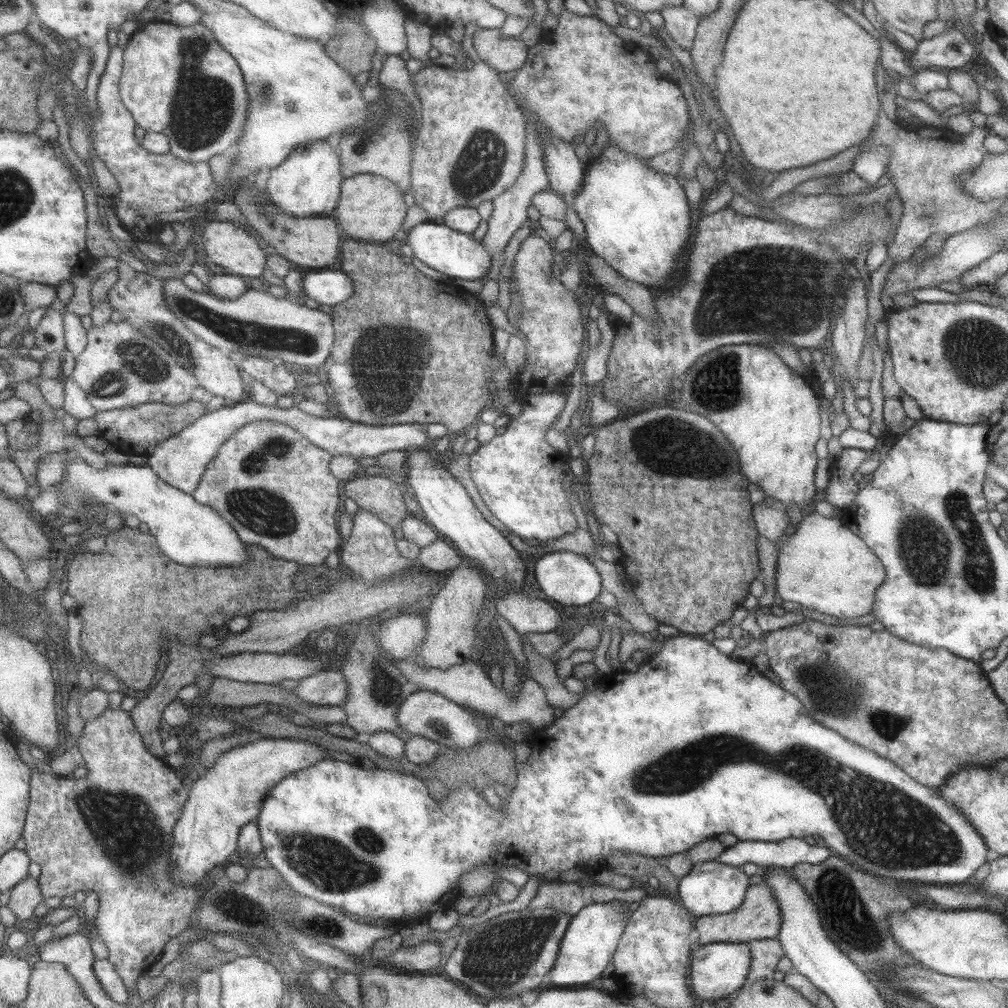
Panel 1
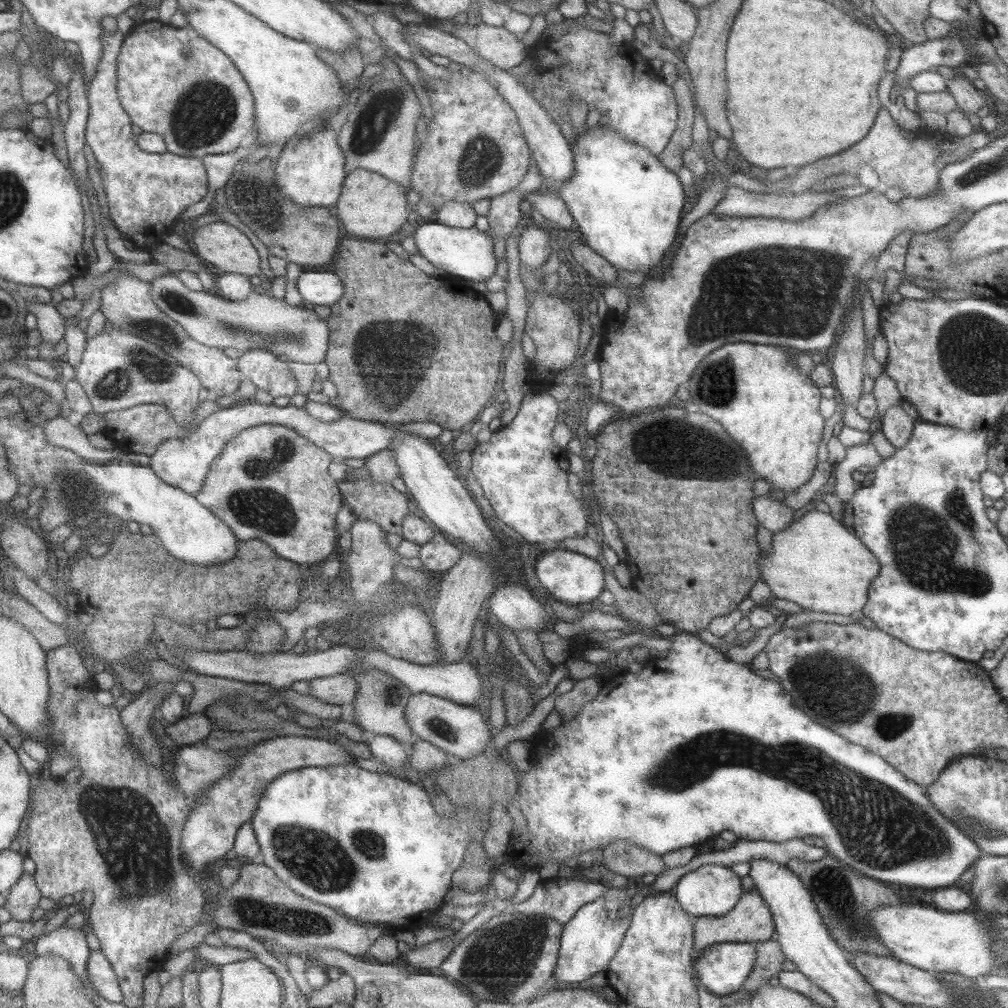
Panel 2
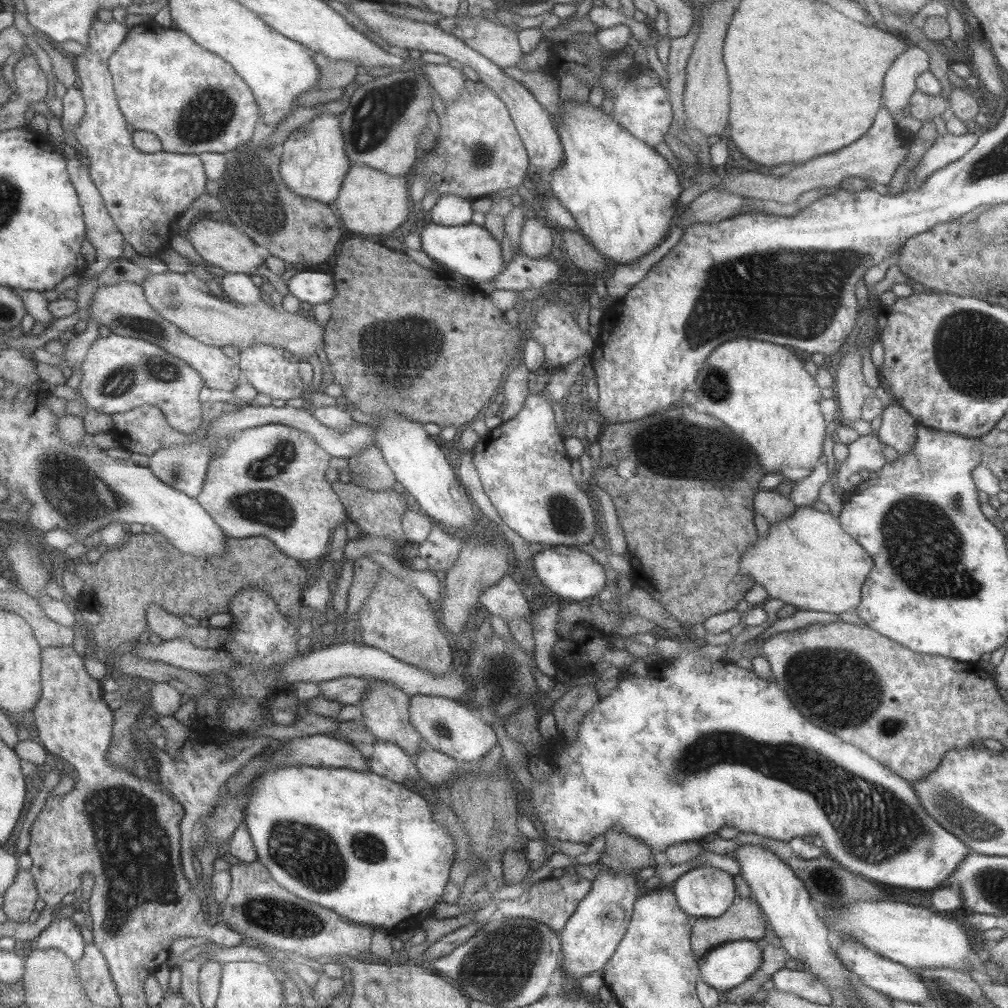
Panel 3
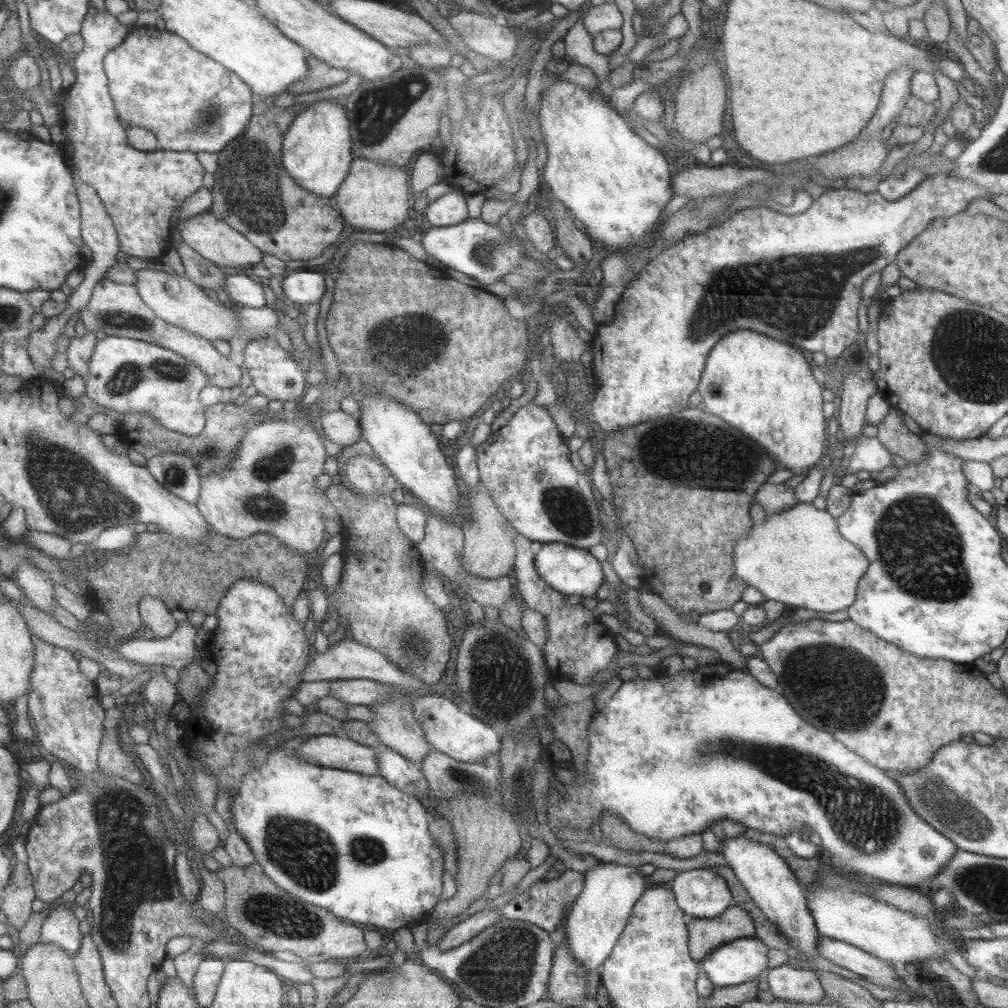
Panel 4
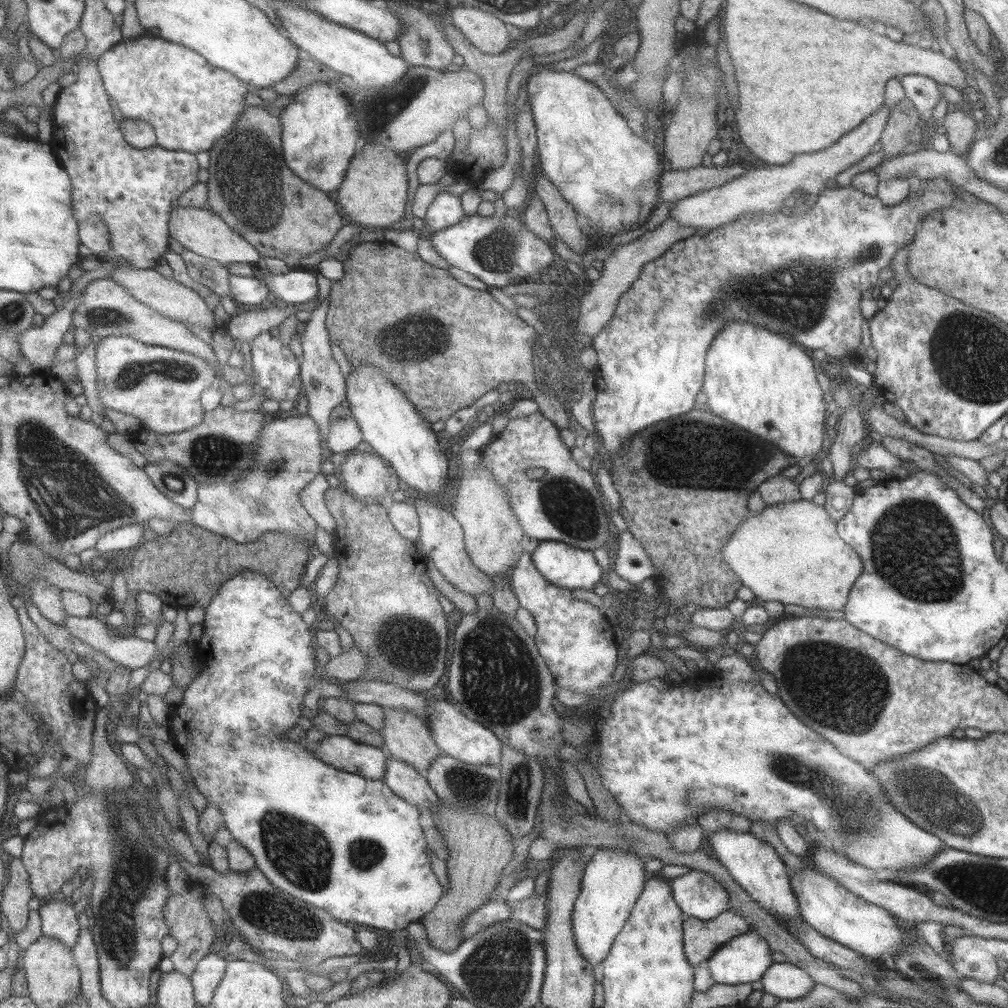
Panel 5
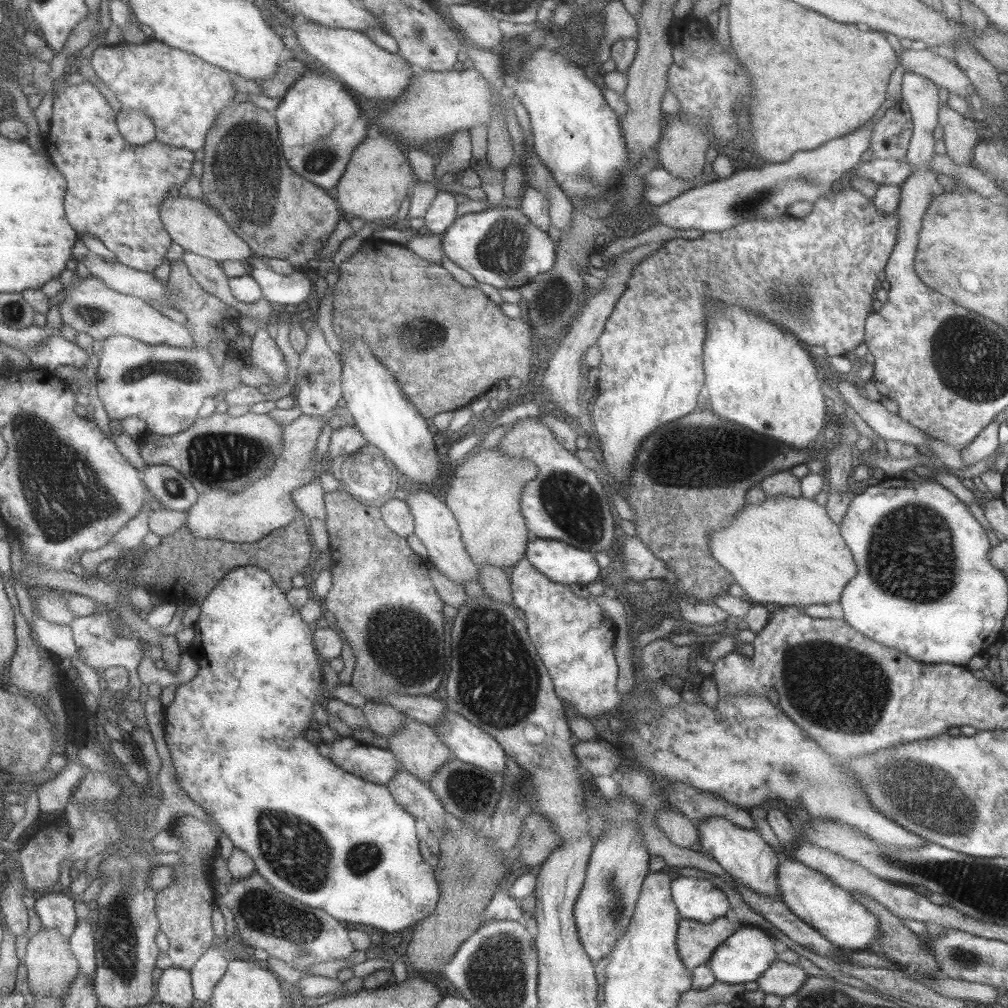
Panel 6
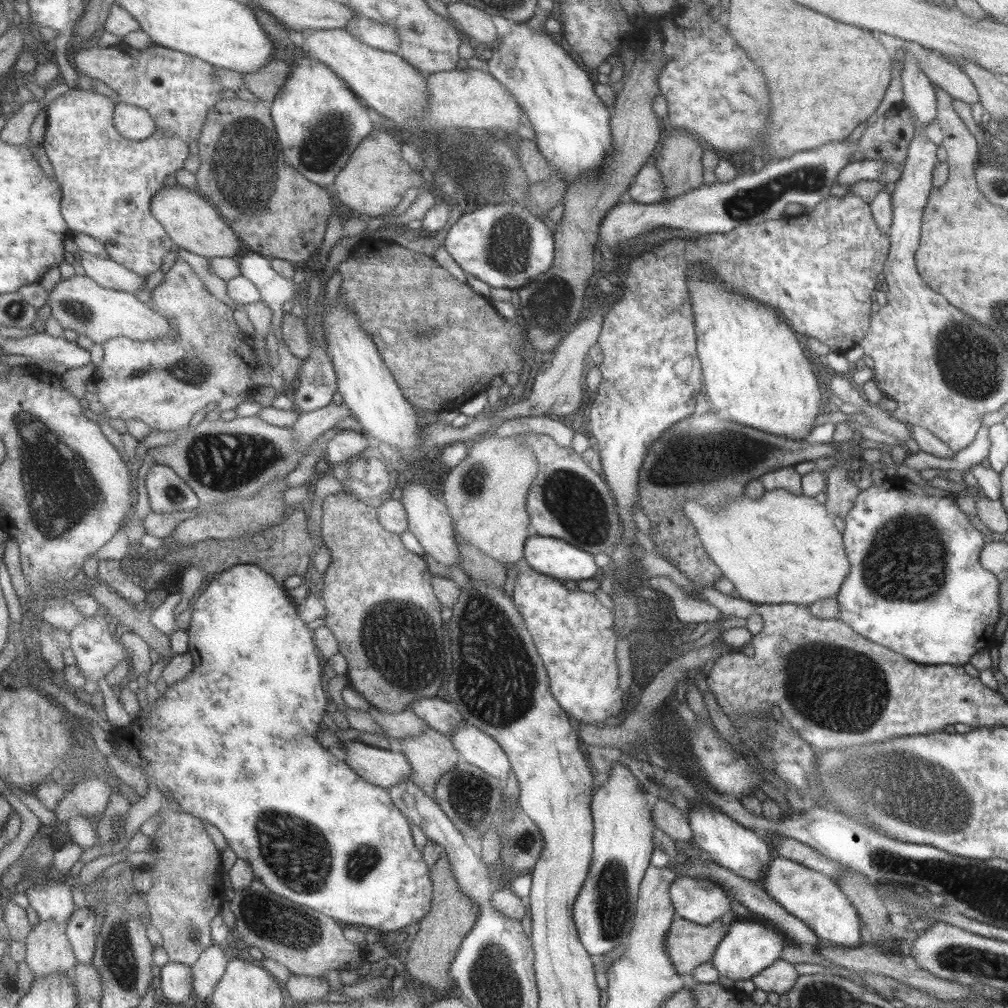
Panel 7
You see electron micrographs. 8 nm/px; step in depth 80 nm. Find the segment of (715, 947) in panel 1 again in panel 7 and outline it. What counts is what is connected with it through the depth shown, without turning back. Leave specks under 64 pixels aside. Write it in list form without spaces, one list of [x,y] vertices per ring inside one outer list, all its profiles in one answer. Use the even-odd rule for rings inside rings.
[[[730,918],[727,932],[718,942],[715,953],[710,959],[713,968],[719,976],[731,978],[733,981],[749,980],[759,972],[774,964],[790,940],[771,924],[759,918]]]

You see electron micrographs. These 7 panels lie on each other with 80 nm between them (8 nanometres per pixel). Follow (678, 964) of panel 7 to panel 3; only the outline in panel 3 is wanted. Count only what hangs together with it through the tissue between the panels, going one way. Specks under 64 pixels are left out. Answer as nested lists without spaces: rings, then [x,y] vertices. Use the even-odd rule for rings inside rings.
[[[752,897],[737,898],[727,910],[717,918],[693,917],[690,920],[690,946],[695,959],[699,959],[715,946],[732,940],[754,940],[763,938],[766,919]]]

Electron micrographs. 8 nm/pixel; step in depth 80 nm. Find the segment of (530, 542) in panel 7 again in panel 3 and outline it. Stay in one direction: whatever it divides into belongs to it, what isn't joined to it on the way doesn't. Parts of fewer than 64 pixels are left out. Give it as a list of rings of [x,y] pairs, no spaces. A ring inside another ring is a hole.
[[[551,546],[533,556],[532,568],[540,582],[559,599],[565,600],[589,600],[597,598],[599,591],[609,582],[604,568],[589,554],[575,550],[571,546]]]

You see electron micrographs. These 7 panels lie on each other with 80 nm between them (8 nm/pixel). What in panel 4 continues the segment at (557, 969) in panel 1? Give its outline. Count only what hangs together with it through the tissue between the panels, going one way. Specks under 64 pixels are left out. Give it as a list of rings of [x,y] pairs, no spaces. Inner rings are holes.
[[[597,861],[597,865],[582,874],[582,887],[564,918],[569,954],[575,958],[579,968],[587,971],[599,967],[607,960],[619,933],[631,916],[635,901],[648,883],[648,879],[633,864],[627,866]]]

